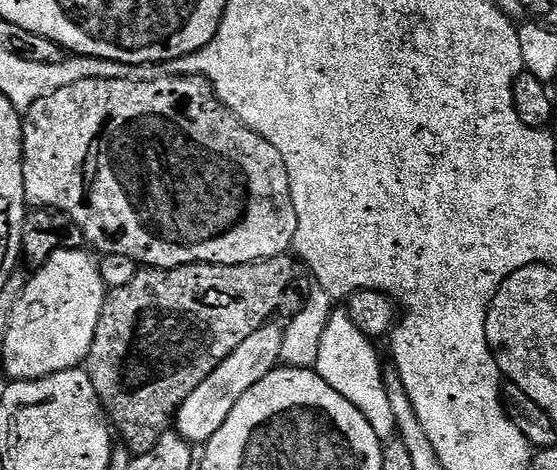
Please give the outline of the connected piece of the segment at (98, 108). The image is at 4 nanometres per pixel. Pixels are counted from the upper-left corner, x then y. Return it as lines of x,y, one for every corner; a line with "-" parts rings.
164,76
151,82
131,82
130,80
84,80
83,82
75,82
71,86
63,86
63,90
55,90
47,98
33,104
24,113
23,127
25,133
23,134
23,158
21,161
23,162
23,186
25,187
26,205
37,210
62,212
64,216
71,218
71,222
75,222
75,226
79,226
79,230
83,230
86,245
98,253
106,256
131,258
138,266
145,268
178,268
188,264
257,264
260,260
273,260
277,256
285,256
292,249
293,239
297,233
297,219
295,218
295,206
291,202
289,175
287,174
287,166
283,162
283,154
279,154
279,150
275,150
275,146
271,146
271,142
267,142
267,138
255,134
255,130
251,130
230,108
226,108
218,98
213,85
204,76

